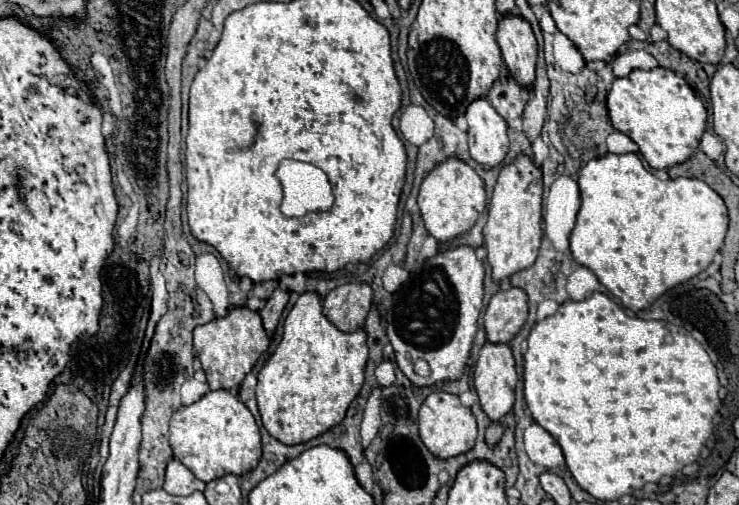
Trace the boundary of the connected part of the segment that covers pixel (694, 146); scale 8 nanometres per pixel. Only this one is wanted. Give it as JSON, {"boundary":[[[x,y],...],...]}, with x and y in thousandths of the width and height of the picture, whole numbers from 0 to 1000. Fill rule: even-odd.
{"boundary":[[[893,131],[882,139],[855,139],[853,150],[834,154],[828,166],[828,182],[823,186],[823,222],[825,222],[828,250],[844,261],[847,269],[853,269],[866,289],[869,313],[885,337],[896,337],[896,333],[907,333],[907,329],[928,321],[945,297],[947,273],[958,242],[958,222],[950,194],[942,190],[942,182],[934,174],[934,166],[923,150]]]}

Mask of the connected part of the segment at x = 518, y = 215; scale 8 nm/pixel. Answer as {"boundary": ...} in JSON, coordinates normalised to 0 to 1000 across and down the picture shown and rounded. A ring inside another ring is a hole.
{"boundary":[[[701,309],[693,325],[677,337],[666,396],[660,404],[660,440],[655,448],[655,487],[660,495],[660,523],[666,531],[666,554],[677,562],[682,550],[690,550],[693,543],[709,531],[717,531],[725,519],[731,479],[733,479],[733,337],[720,329],[717,313]]]}

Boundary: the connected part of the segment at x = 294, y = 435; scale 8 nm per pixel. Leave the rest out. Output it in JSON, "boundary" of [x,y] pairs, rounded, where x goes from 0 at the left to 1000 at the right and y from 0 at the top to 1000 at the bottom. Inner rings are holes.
{"boundary":[[[430,578],[406,582],[406,590],[401,594],[401,602],[395,606],[384,634],[384,665],[379,681],[349,737],[346,788],[357,848],[365,855],[365,863],[379,871],[382,879],[409,879],[433,863],[444,848],[460,840],[474,796],[484,784],[493,760],[495,713],[498,713],[495,653],[493,650],[482,657],[457,653],[436,622],[436,590]]]}

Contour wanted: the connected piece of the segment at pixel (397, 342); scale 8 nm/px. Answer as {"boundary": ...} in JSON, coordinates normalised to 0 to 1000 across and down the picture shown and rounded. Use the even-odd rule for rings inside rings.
{"boundary":[[[620,487],[614,495],[604,495],[590,503],[587,511],[582,511],[576,523],[571,523],[571,531],[558,539],[558,550],[552,550],[549,562],[544,562],[544,570],[530,586],[533,610],[525,614],[522,622],[522,657],[528,669],[528,681],[533,689],[533,705],[536,705],[536,721],[539,729],[547,737],[547,745],[563,760],[563,764],[587,764],[593,756],[614,756],[622,752],[628,725],[633,717],[636,693],[639,693],[639,677],[647,653],[647,626],[650,614],[654,614],[655,586],[655,525],[641,503],[641,495],[636,487]],[[566,709],[574,709],[582,721],[582,745],[579,749],[568,749],[560,737],[560,717]]]}

